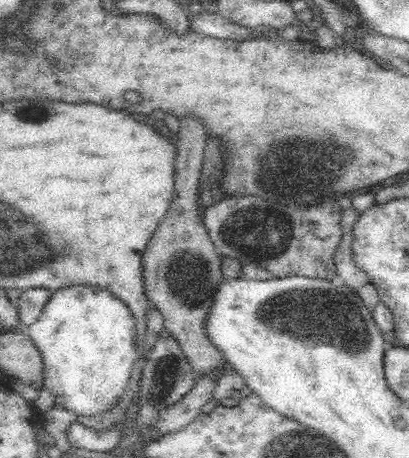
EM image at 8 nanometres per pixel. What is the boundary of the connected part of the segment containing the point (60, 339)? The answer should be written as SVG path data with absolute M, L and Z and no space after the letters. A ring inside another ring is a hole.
M70 284L51 291L37 321L25 327L25 333L42 353L46 389L56 397L59 406L68 407L78 415L99 413L113 405L115 397L127 387L127 377L137 354L136 319L127 304L109 288L90 284Z

